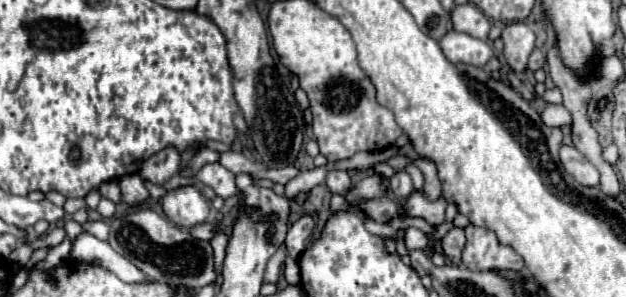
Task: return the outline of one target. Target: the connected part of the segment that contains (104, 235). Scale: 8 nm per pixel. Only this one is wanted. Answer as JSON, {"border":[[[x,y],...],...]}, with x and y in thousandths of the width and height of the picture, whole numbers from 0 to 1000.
{"border":[[[163,741],[139,744],[131,754],[133,774],[153,795],[157,805],[169,811],[174,798],[176,768],[166,768],[168,754]]]}

